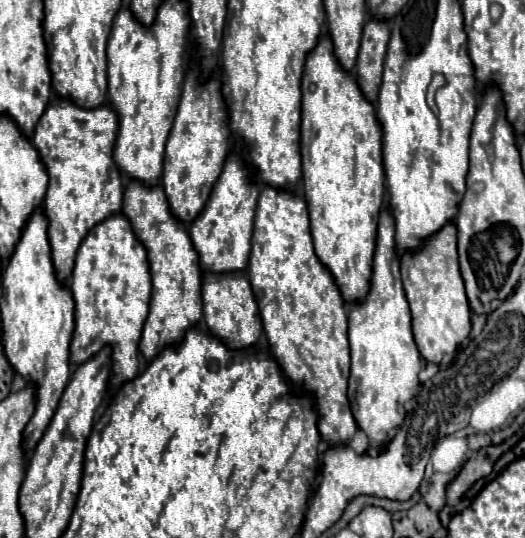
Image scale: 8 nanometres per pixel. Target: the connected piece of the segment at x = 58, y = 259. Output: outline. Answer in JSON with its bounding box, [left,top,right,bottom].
[32,99,124,283]

